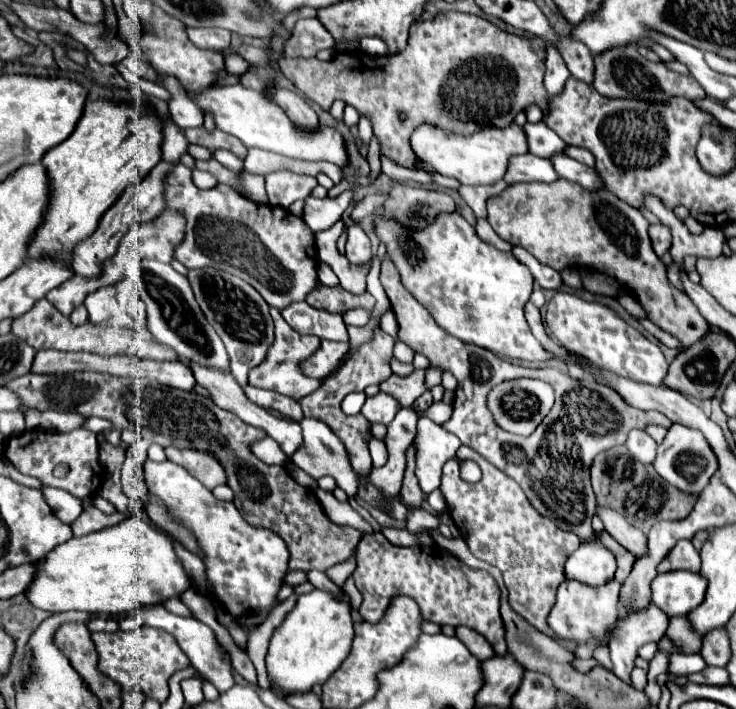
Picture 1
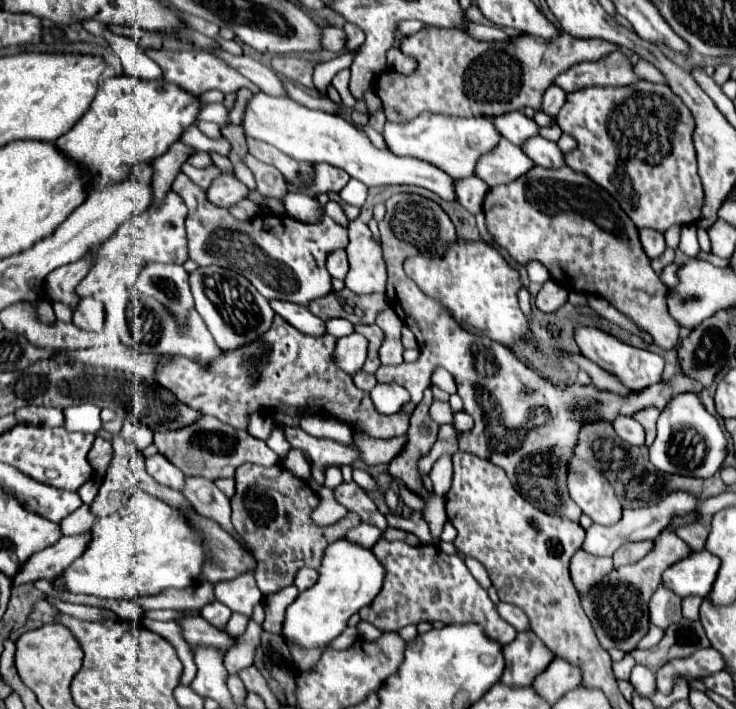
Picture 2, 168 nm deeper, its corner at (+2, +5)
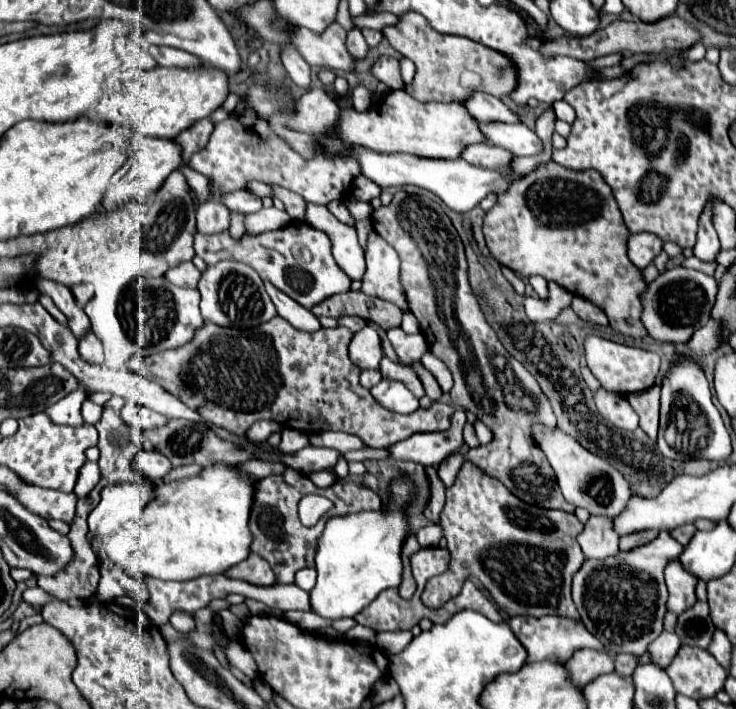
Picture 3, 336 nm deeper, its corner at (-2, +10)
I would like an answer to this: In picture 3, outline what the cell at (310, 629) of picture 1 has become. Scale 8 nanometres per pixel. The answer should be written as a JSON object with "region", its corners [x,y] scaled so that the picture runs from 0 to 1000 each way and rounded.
{"region":[[[543,670],[527,681],[527,701],[516,721],[446,732],[438,755],[432,757],[432,819],[421,834],[421,850],[429,867],[443,873],[478,870],[500,856],[516,834],[543,825],[546,769],[560,755],[552,718],[563,709],[563,698],[563,678],[554,670]]]}

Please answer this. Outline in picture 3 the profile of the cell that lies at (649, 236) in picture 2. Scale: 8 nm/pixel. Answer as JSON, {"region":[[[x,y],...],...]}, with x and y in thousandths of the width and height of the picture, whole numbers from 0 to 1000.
{"region":[[[864,329],[853,337],[853,362],[861,377],[880,377],[899,354],[899,340],[886,329]]]}

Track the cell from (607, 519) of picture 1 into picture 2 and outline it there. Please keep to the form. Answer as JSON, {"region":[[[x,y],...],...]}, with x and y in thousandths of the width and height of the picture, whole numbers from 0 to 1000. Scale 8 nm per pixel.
{"region":[[[783,643],[774,649],[772,691],[777,705],[810,739],[826,742],[845,731],[845,714],[834,697],[834,688],[810,660],[785,649]]]}

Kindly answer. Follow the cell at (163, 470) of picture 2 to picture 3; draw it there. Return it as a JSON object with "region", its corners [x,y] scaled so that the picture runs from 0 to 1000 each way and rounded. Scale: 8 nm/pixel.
{"region":[[[196,633],[188,636],[179,656],[188,670],[196,670],[201,676],[217,676],[234,661],[231,650],[226,645],[220,645],[217,639],[212,639],[209,633],[207,636],[196,636]]]}

